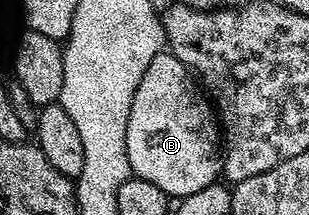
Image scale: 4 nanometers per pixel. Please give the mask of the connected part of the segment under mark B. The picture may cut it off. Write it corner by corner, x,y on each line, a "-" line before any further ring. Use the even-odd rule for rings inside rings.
168,49
161,50
153,58
151,65
147,65
139,81
139,89
135,89
135,101
131,105
127,121
125,144
130,172
136,178
151,181
151,185
159,185
159,189
163,189
163,193
170,197
199,193
199,189
207,189
207,185
218,182
223,171
223,135
219,130
219,119
210,100
197,92
192,78
194,76
190,68
179,61
179,57
175,57

